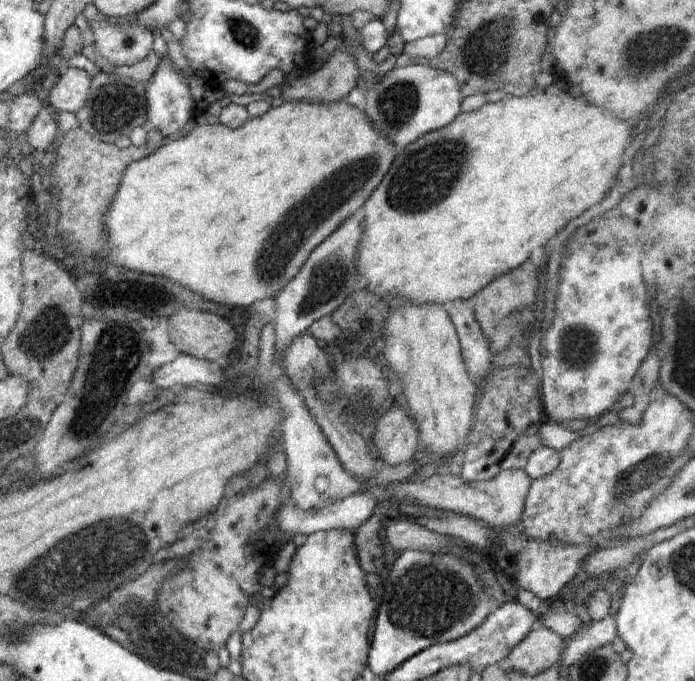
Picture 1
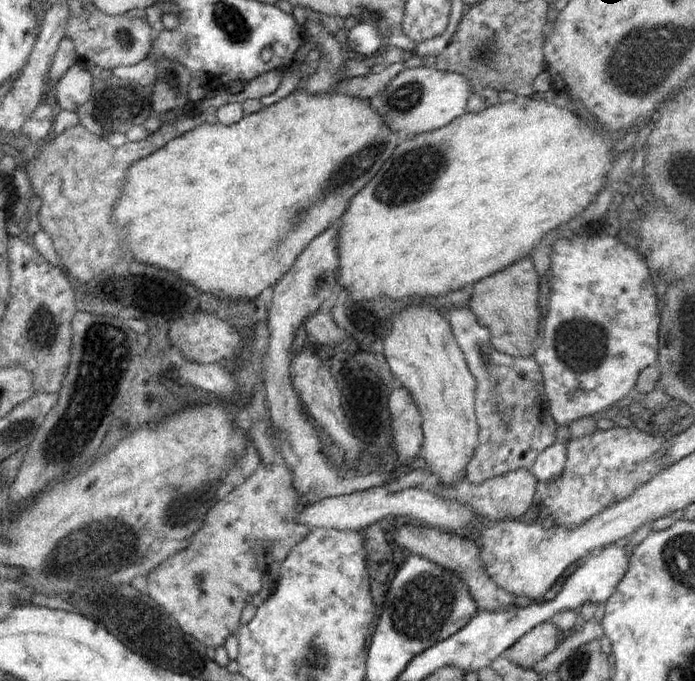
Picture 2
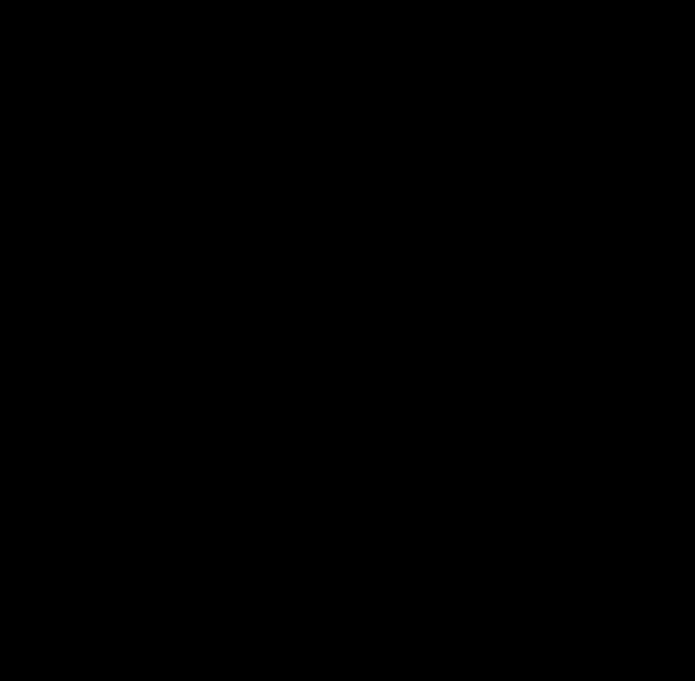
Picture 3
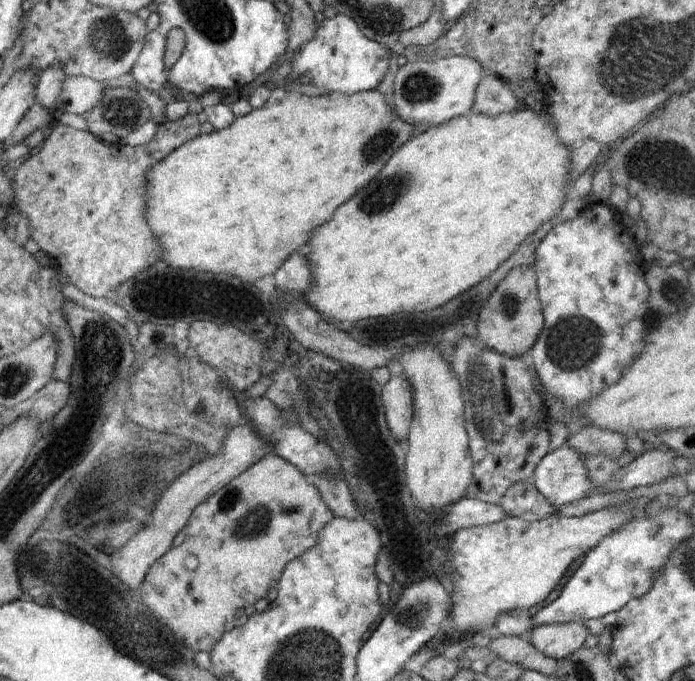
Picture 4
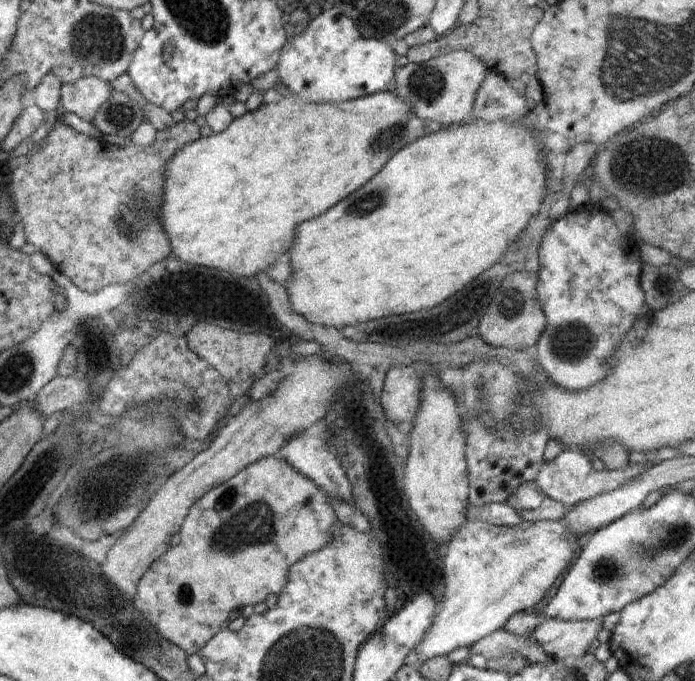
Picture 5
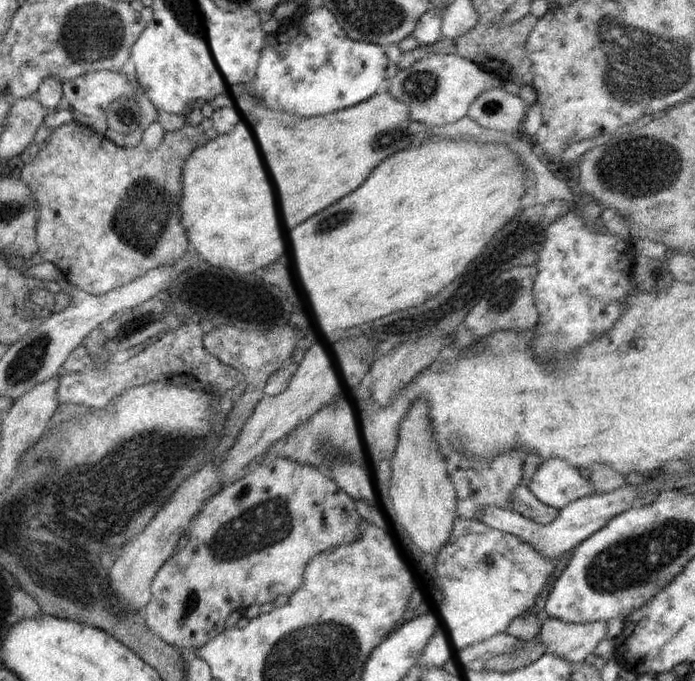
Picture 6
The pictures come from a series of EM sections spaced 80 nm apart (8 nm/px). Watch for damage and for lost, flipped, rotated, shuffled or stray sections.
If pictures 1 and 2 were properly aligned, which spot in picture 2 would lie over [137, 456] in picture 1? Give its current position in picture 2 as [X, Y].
[133, 459]

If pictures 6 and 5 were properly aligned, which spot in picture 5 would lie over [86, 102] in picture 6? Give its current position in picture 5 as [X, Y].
[81, 109]

